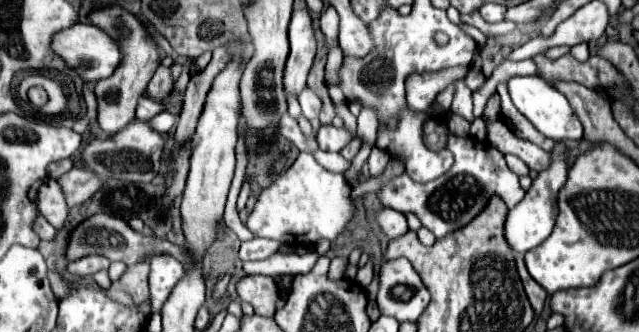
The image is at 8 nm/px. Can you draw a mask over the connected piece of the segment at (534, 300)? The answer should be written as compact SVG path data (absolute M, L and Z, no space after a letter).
M516 253L514 255L516 259L516 269L518 269L518 275L522 279L522 285L524 285L524 291L534 307L534 311L540 315L542 313L542 305L544 305L544 299L546 299L546 291L542 287L538 287L538 283L534 283L534 279L530 279L528 271L526 271L526 265L524 265L524 255L522 253Z

